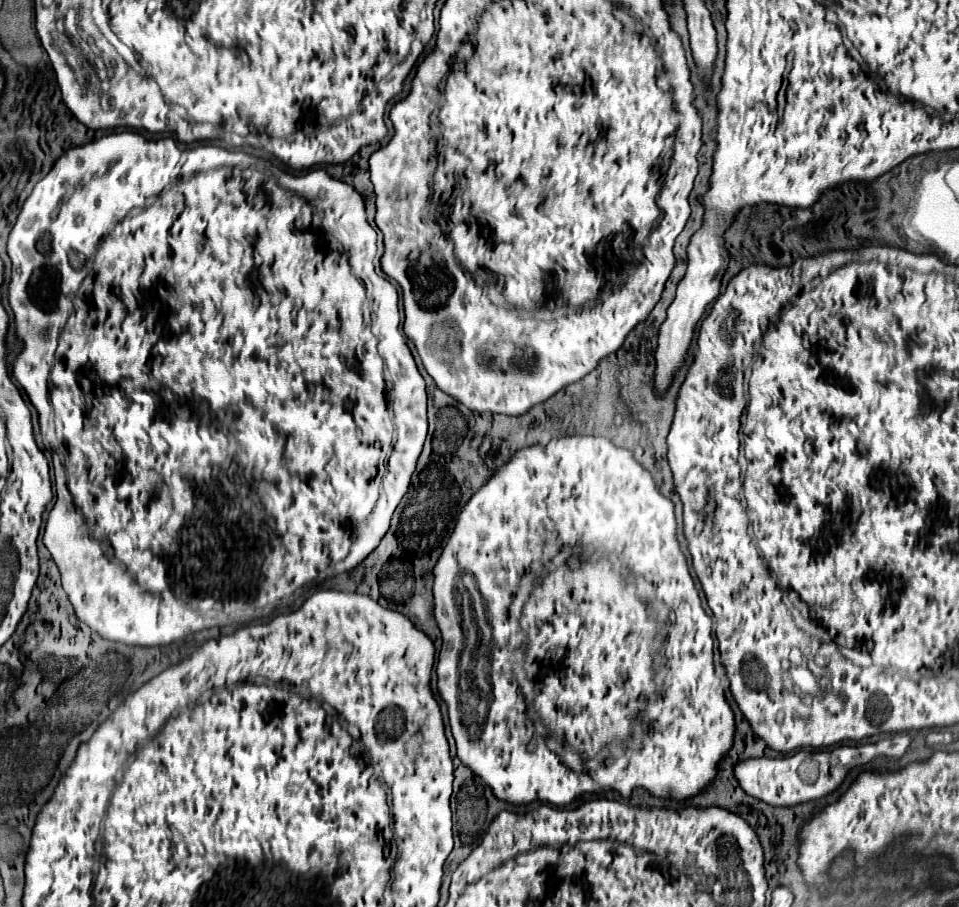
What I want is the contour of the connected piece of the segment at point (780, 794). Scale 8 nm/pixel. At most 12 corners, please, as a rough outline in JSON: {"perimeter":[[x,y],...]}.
{"perimeter":[[909,733],[875,744],[753,758],[735,766],[741,788],[771,806],[835,792],[875,758],[901,760]]}

